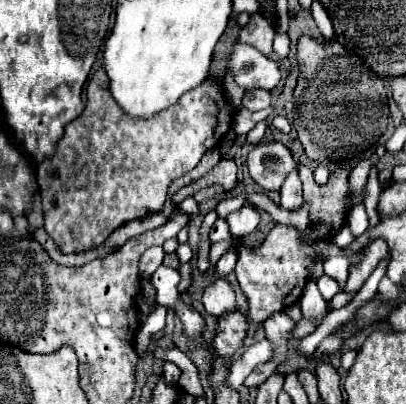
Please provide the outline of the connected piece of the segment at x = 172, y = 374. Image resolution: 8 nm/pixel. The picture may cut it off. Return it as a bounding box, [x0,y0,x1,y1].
[163,362,181,386]

